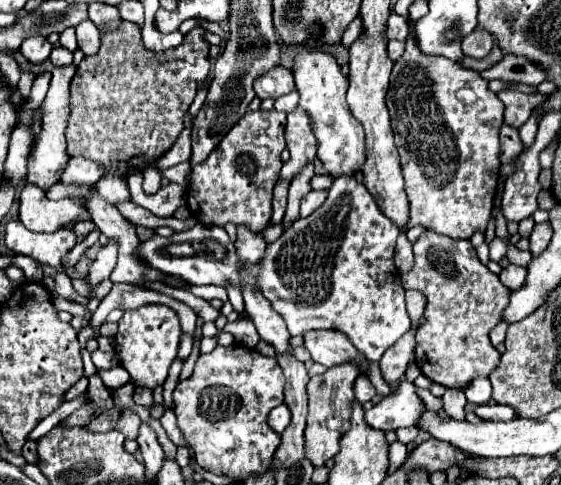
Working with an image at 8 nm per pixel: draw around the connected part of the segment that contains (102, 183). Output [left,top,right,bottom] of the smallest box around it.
[92,175,130,205]

